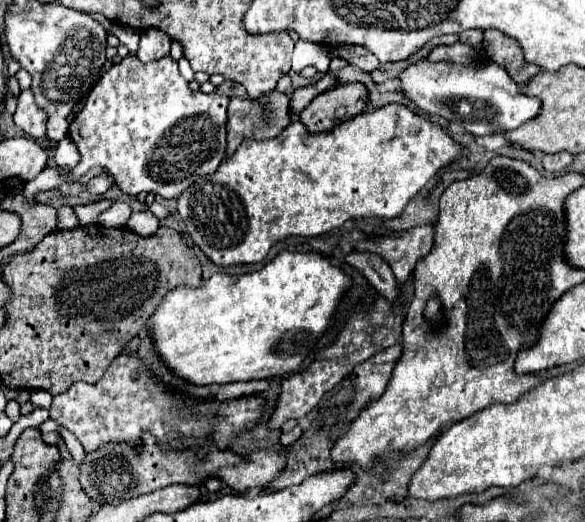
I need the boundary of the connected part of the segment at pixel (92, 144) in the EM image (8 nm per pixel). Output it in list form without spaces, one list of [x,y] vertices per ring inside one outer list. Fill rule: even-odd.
[[[126,56],[120,64],[114,64],[86,98],[84,108],[70,122],[68,138],[78,146],[80,162],[74,174],[65,176],[58,167],[45,168],[36,178],[24,186],[26,200],[34,200],[40,191],[58,189],[63,182],[74,182],[74,178],[86,174],[92,166],[104,166],[114,178],[116,186],[126,194],[152,192],[162,198],[176,198],[186,190],[198,176],[212,174],[226,156],[226,108],[230,98],[224,94],[192,92],[188,80],[182,78],[178,64],[166,56],[158,62],[140,62],[136,56]]]

